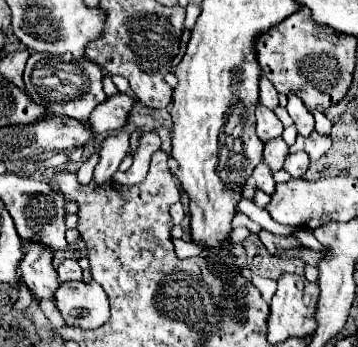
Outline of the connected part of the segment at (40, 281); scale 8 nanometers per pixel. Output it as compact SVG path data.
M26 241L24 243L24 255L20 261L20 275L36 295L36 299L52 299L54 291L58 289L58 277L52 267L52 255L54 251L42 243Z

